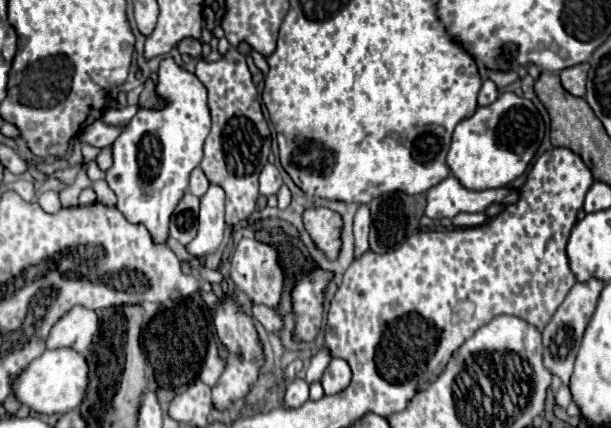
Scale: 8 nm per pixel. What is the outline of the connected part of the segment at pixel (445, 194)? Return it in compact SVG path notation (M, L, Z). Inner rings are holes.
M448 175L438 185L430 187L426 191L426 217L430 219L442 219L442 217L454 217L462 211L476 213L484 211L490 203L512 203L516 201L518 191L516 189L484 189L484 191L470 191L456 181L456 177Z

